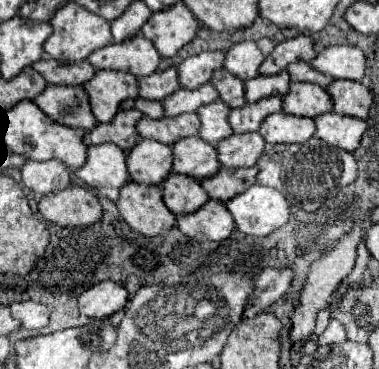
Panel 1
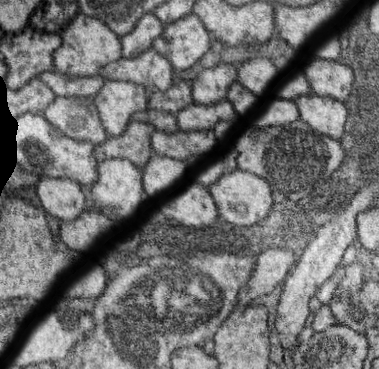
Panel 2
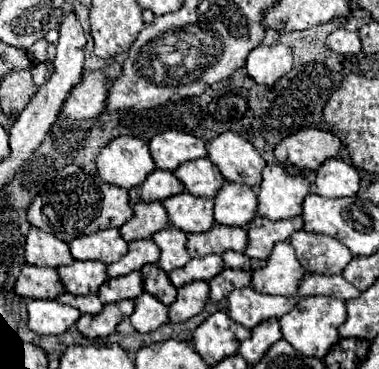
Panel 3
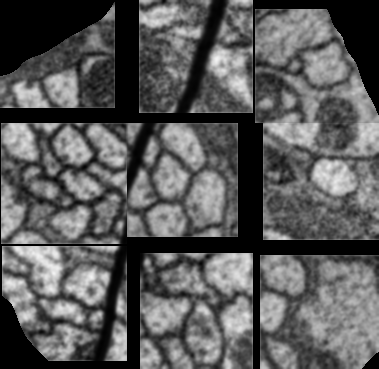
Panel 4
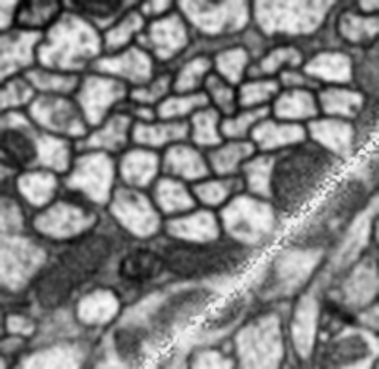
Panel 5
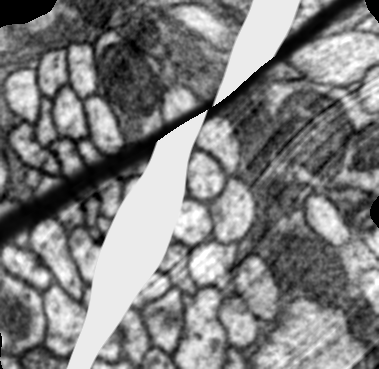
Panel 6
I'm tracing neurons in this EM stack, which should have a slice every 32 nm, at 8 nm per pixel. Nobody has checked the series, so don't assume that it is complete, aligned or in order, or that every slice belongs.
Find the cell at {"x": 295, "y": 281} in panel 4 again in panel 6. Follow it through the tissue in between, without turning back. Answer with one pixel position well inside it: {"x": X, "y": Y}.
{"x": 256, "y": 285}

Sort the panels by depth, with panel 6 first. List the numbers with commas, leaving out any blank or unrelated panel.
6, 1, 2, 3, 5, 4

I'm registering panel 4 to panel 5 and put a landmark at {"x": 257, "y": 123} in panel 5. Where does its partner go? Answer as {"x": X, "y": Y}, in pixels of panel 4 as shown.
{"x": 108, "y": 167}

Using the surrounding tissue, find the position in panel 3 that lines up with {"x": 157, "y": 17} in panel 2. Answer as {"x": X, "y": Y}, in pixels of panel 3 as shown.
{"x": 245, "y": 361}

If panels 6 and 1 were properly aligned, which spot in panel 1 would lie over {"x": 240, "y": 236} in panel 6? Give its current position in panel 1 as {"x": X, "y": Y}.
{"x": 121, "y": 208}

